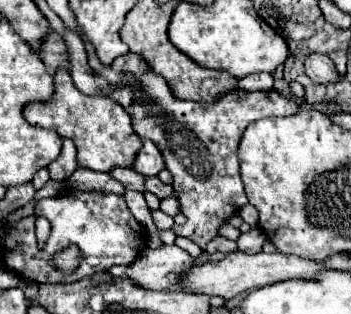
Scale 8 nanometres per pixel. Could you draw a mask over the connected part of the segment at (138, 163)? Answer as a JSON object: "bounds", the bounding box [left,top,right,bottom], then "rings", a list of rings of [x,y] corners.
{"bounds":[132,140,164,176],"rings":[[[144,140],[144,146],[138,150],[138,156],[134,158],[132,168],[140,172],[142,176],[156,176],[164,168],[164,160],[160,150],[156,148],[154,142]]]}

